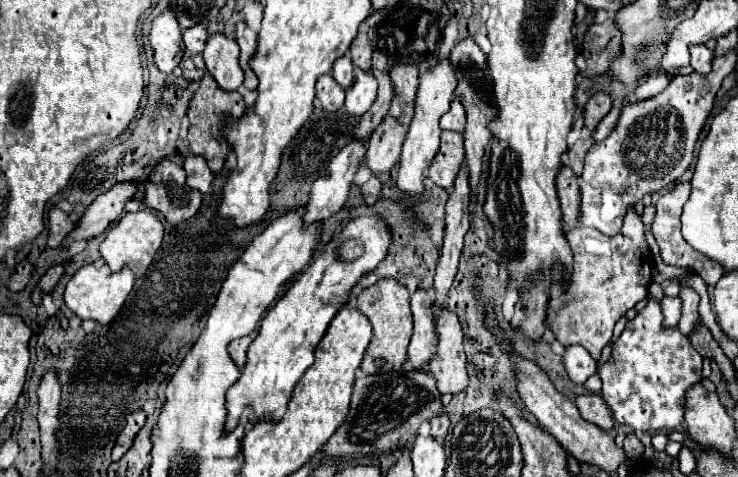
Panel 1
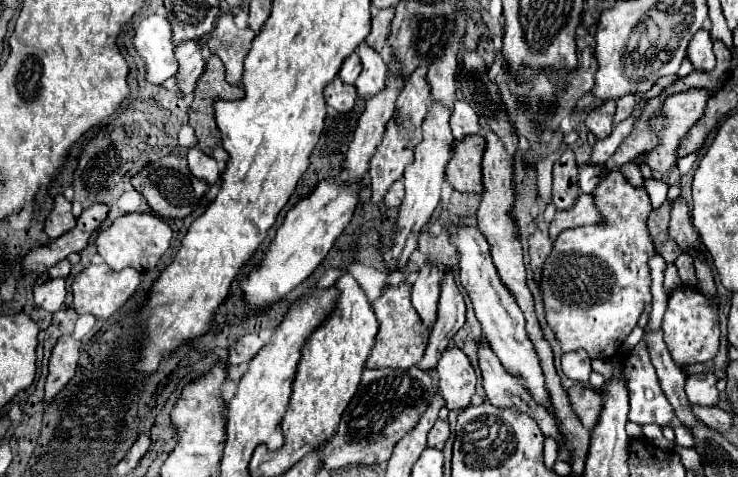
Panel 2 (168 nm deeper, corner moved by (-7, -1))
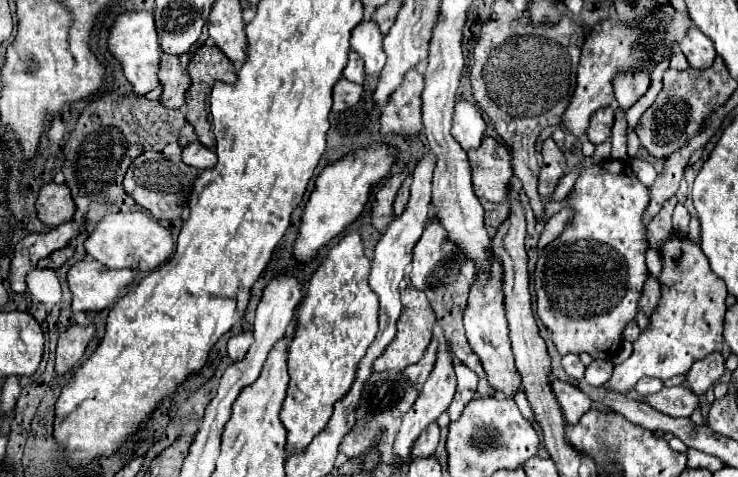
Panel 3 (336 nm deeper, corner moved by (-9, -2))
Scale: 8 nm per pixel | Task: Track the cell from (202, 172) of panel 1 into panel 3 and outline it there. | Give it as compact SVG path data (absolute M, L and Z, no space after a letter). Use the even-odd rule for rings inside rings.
M199 140L187 144L187 146L183 148L181 158L183 158L183 162L187 162L187 166L197 168L199 172L209 170L209 168L213 168L213 166L217 164L217 156L215 156L215 152L213 152L211 148L205 148Z

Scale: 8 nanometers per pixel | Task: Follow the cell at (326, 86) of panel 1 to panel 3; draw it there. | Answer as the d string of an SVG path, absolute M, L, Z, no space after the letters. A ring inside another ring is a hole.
M341 78L333 86L333 112L343 112L353 108L361 100L361 94L363 94L363 86Z

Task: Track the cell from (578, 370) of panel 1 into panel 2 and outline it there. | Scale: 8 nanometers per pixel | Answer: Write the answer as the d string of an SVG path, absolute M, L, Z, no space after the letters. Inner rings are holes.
M573 351L573 353L563 353L561 357L561 369L563 373L579 383L587 383L591 375L591 359L585 351Z

